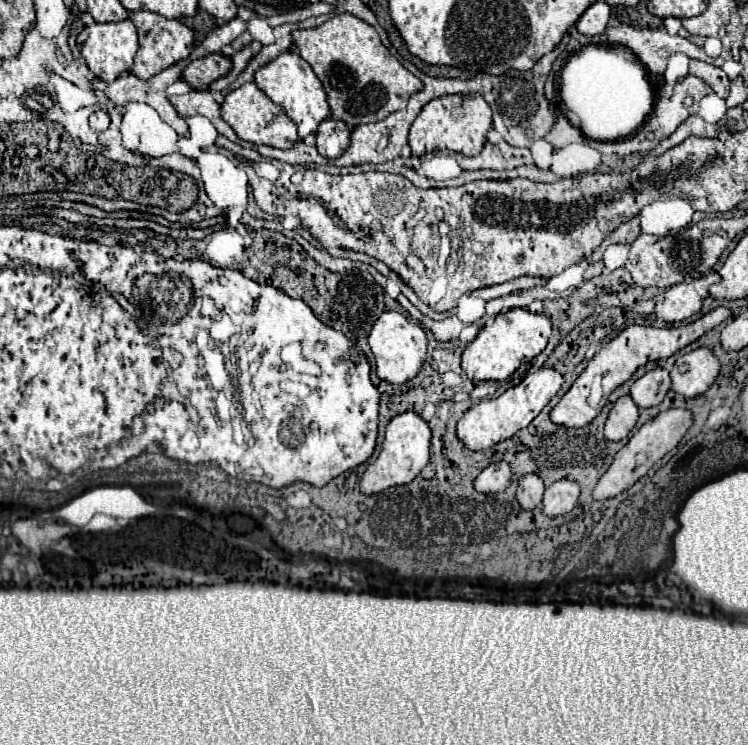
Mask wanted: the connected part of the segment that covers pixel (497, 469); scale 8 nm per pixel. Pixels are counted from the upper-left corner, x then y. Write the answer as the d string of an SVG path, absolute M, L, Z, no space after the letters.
M494 462L488 468L480 472L480 476L474 482L474 488L478 492L502 492L512 482L512 470L506 462Z

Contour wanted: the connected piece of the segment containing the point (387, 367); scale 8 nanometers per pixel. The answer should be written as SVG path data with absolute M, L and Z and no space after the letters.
M386 310L376 324L372 326L372 332L368 336L370 348L374 352L376 358L376 374L380 380L386 380L390 384L404 384L410 378L414 378L426 358L426 334L422 330L420 324L408 320L404 314L396 312L396 310Z

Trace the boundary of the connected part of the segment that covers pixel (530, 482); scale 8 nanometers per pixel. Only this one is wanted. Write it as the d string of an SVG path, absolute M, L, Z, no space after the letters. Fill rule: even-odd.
M526 474L520 480L516 498L524 510L532 510L542 504L542 494L544 494L544 482L538 478L538 474Z

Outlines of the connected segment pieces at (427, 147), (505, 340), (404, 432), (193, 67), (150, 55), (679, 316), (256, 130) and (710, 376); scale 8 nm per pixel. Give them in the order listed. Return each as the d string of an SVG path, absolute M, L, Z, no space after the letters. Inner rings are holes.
M482 94L440 96L430 100L416 116L416 120L410 126L408 144L412 148L412 154L418 154L418 156L424 152L432 152L436 148L440 150L448 148L464 156L476 156L486 144L486 134L490 128L492 128L492 110L482 98Z
M526 308L498 314L462 352L462 370L470 380L506 380L522 362L532 360L546 348L550 334L552 322L544 314L534 314Z
M412 410L412 412L394 416L386 428L386 438L384 438L380 456L376 458L374 464L370 464L366 468L366 472L360 478L360 490L364 494L376 494L390 486L412 482L420 474L420 470L428 464L430 440L432 440L432 430L430 430L428 422L424 422L418 412Z
M208 54L204 58L198 58L198 60L192 60L184 72L182 72L182 80L192 86L194 90L208 90L208 86L226 76L232 68L232 62L230 58L222 56L222 54Z
M148 10L132 12L130 20L134 22L134 26L138 30L138 38L140 38L140 48L138 48L136 58L134 58L134 74L138 78L148 80L154 74L158 74L160 70L172 66L174 62L184 60L184 58L190 56L190 52L194 48L194 34L180 20L168 20L168 18L160 16L160 14L148 12Z
M710 272L708 276L696 278L692 282L682 282L682 284L670 286L664 292L662 300L656 304L658 320L672 324L672 322L682 322L682 320L694 316L696 312L700 312L702 300L708 296L708 288L714 282L720 282L718 272Z
M246 82L240 88L226 94L226 98L222 102L222 118L236 132L238 138L252 142L256 146L266 144L266 146L284 150L284 148L290 148L298 140L296 124L254 82Z
M696 348L692 352L682 354L674 368L670 370L670 378L672 378L672 390L692 398L692 396L700 396L704 394L714 380L720 374L720 366L718 366L718 358L714 358L714 352L710 348ZM686 362L690 366L688 372L680 372L680 364Z

